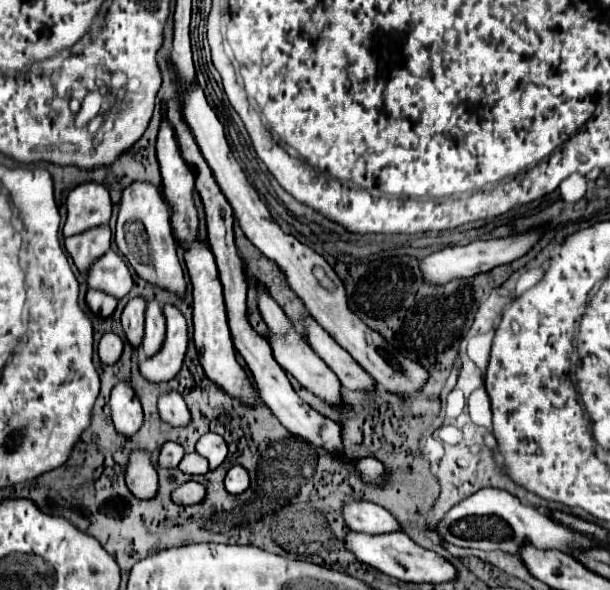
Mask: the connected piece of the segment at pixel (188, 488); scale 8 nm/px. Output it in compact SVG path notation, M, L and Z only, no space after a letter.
M186 482L180 488L172 492L172 500L180 506L190 506L190 504L200 504L206 498L206 488L198 482Z

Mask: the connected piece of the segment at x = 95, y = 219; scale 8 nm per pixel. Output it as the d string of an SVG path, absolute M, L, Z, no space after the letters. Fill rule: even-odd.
M84 182L70 192L66 208L68 208L68 218L62 230L64 238L108 224L112 202L108 190L102 184Z

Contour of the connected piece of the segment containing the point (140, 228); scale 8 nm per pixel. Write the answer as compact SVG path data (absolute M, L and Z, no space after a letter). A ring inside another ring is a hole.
M142 182L130 184L130 188L122 192L114 240L120 252L124 254L124 258L128 260L128 264L142 280L150 282L152 286L164 288L176 294L178 298L184 298L186 280L176 256L176 242L170 228L170 212L160 192L152 184L142 184Z

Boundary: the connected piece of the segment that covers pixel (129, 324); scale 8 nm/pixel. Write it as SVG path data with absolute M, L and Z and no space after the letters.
M136 296L132 298L124 312L122 312L122 328L126 332L128 342L132 344L132 348L136 350L142 344L142 336L144 336L144 310L146 310L146 300Z

